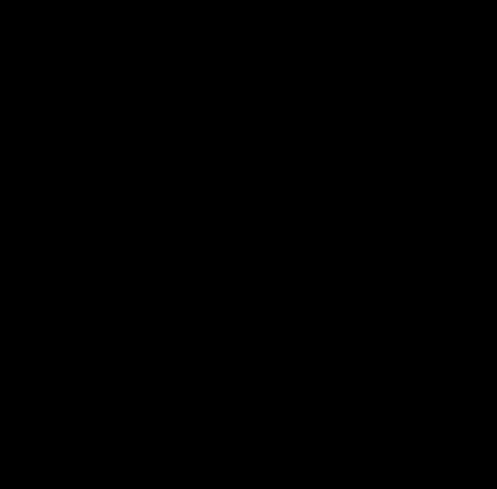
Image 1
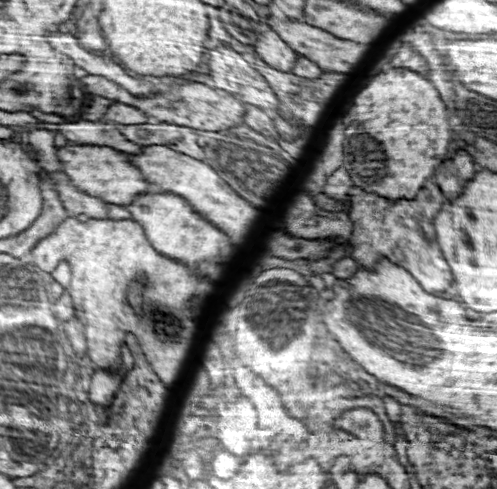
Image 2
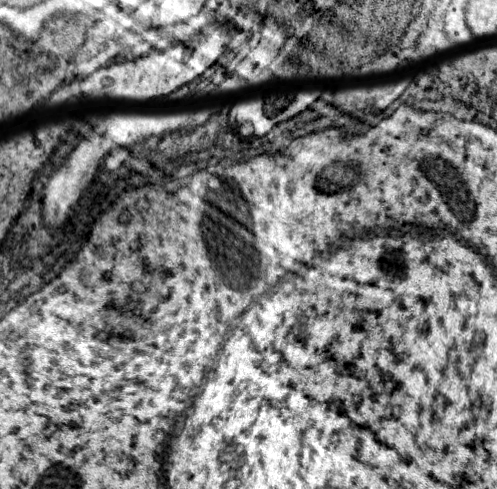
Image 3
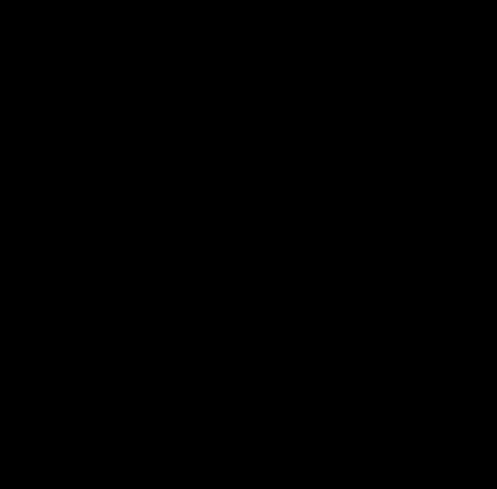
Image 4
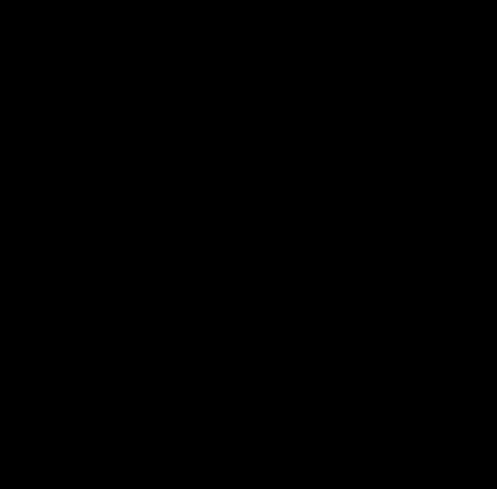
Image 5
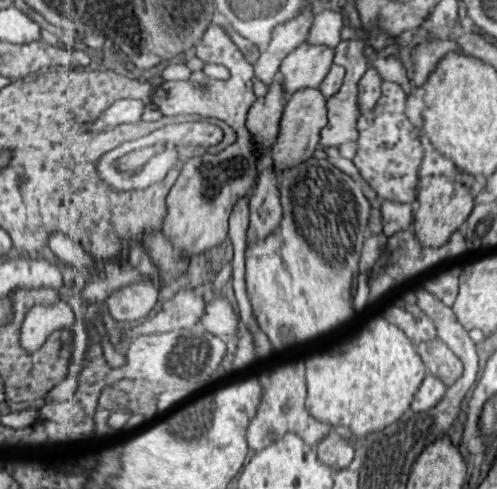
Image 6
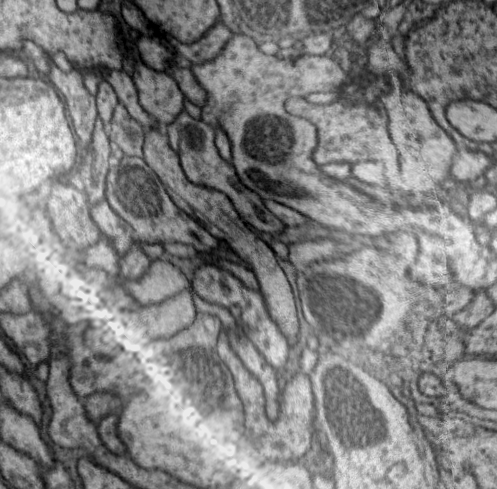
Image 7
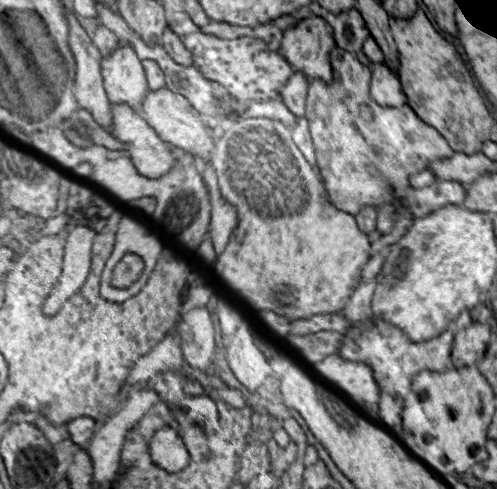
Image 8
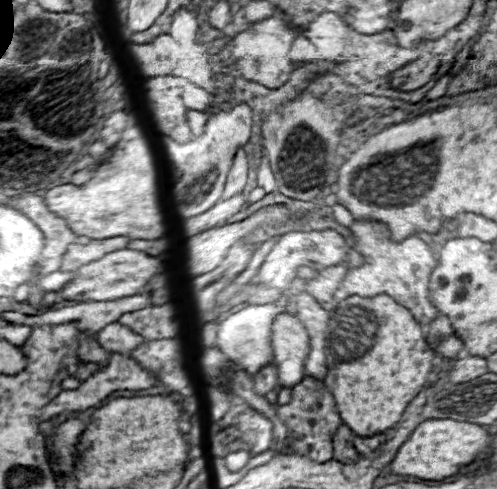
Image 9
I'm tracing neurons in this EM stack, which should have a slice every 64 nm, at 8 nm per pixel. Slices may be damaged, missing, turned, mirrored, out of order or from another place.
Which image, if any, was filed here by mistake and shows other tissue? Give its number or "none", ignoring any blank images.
3

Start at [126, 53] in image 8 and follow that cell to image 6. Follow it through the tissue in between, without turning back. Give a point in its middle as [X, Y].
[303, 69]

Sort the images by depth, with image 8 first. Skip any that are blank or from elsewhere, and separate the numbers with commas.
8, 6, 2, 9, 7

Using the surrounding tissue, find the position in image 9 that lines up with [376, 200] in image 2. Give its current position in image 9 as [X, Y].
[367, 292]

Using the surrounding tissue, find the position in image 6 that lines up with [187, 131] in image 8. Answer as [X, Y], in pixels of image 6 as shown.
[297, 126]

